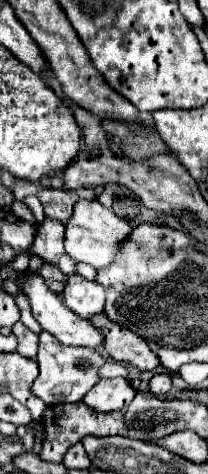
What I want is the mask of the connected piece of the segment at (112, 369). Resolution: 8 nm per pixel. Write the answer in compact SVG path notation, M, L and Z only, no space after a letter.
M106 360L106 364L102 366L102 378L114 378L114 376L128 376L124 364L114 362L114 360Z

